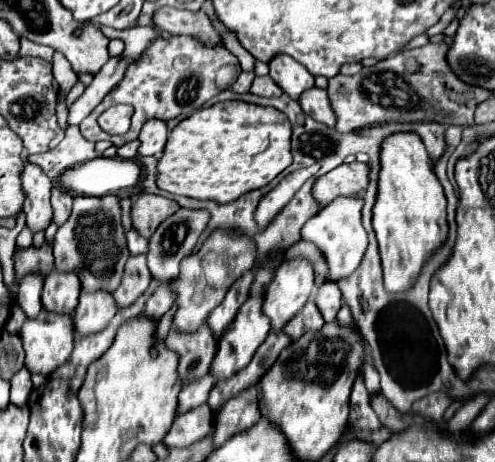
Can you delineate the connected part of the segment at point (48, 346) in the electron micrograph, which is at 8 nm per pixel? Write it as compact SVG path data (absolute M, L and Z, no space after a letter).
M41 310L41 314L37 318L27 320L21 326L19 338L21 338L23 350L25 350L25 368L31 374L49 376L57 366L61 366L65 362L65 358L69 358L69 352L73 348L75 334L71 328L71 316L69 314L49 314L49 310Z

